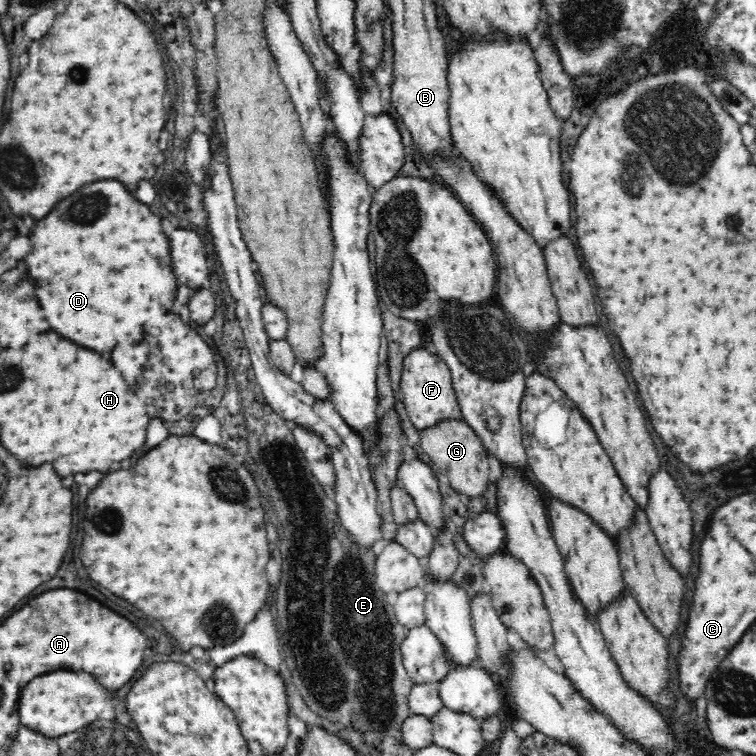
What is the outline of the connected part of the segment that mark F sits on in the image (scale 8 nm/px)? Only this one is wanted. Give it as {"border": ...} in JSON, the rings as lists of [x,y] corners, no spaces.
{"border":[[[423,347],[414,348],[403,360],[400,381],[403,403],[410,416],[412,425],[418,431],[427,430],[445,421],[464,420],[452,384],[452,377],[447,364],[435,353]]]}

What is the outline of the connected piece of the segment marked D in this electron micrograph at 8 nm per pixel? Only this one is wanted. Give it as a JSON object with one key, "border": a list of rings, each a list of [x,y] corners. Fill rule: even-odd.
{"border":[[[106,180],[106,182],[94,182],[90,186],[82,186],[82,190],[74,192],[72,196],[64,198],[62,202],[58,202],[54,206],[54,210],[40,222],[36,222],[34,232],[30,232],[30,242],[32,242],[32,250],[28,252],[28,256],[24,258],[26,268],[28,268],[28,276],[34,278],[34,292],[40,300],[40,306],[44,308],[46,320],[48,324],[62,336],[74,340],[80,346],[86,346],[90,350],[96,352],[110,352],[124,336],[128,336],[130,332],[134,332],[136,326],[140,326],[140,332],[160,324],[160,320],[170,312],[172,302],[176,298],[176,276],[172,272],[172,258],[170,258],[170,244],[166,234],[162,232],[162,224],[160,218],[156,214],[150,212],[150,208],[142,202],[138,202],[120,182],[116,180]]]}

